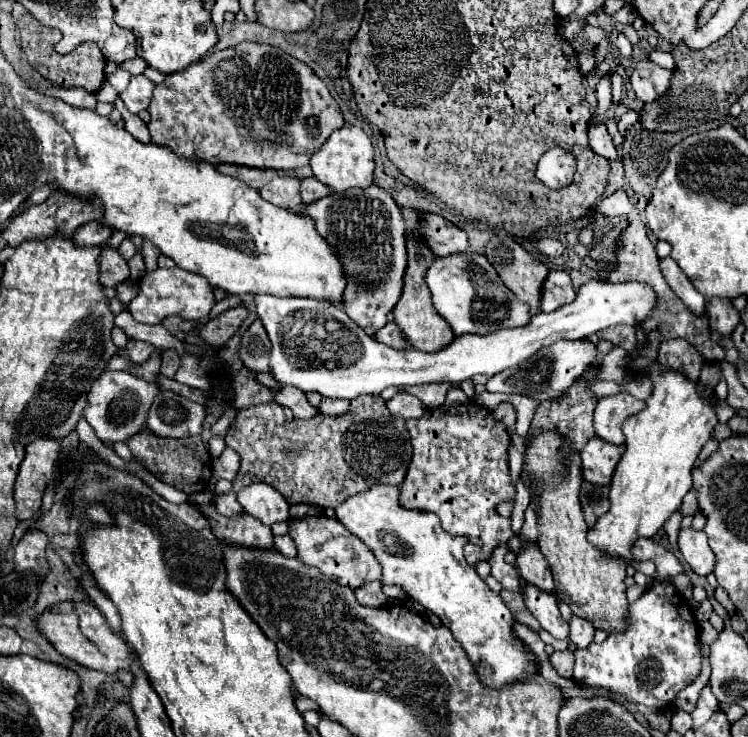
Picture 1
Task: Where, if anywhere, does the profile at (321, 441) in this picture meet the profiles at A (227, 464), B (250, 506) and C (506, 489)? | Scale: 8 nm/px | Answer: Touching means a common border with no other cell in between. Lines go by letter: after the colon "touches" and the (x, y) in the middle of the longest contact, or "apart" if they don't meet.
A: touches (239, 459)
B: touches (270, 486)
C: touches (411, 449)

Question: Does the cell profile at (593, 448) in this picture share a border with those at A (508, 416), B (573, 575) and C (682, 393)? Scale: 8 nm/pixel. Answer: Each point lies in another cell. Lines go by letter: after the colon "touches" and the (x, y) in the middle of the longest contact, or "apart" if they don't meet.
A: apart
B: touches (581, 466)
C: touches (616, 465)

